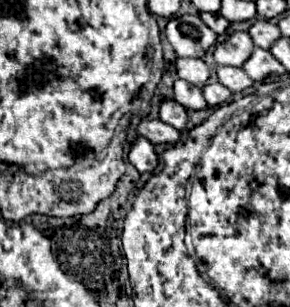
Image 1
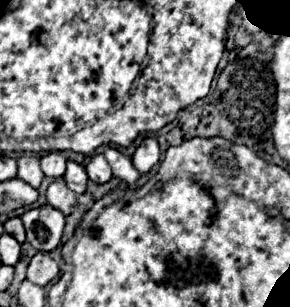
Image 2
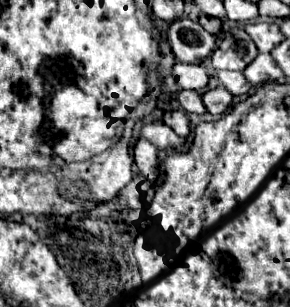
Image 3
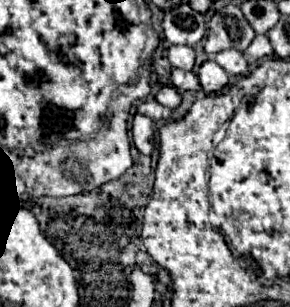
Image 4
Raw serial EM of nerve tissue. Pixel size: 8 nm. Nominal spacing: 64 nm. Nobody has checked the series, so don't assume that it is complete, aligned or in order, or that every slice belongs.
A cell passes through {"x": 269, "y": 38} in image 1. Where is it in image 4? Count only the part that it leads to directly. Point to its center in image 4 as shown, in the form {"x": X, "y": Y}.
{"x": 262, "y": 12}

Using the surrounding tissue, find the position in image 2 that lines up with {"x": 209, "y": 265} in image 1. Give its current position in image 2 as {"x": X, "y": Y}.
{"x": 145, "y": 20}

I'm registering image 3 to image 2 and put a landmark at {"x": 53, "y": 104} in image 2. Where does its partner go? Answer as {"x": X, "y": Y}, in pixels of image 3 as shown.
{"x": 253, "y": 152}

